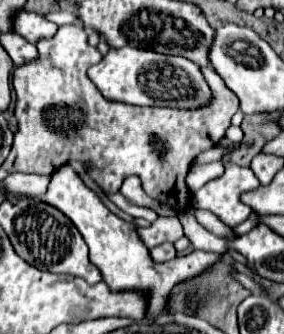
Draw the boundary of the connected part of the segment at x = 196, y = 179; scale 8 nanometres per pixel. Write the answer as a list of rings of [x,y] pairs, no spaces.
[[[219,160],[219,162],[211,162],[211,164],[205,164],[205,166],[193,166],[193,170],[189,172],[189,176],[187,176],[187,184],[191,186],[189,190],[191,192],[195,192],[195,190],[199,190],[205,182],[209,182],[209,180],[213,180],[213,178],[207,178],[207,174],[209,172],[221,172],[223,174],[223,162]]]

